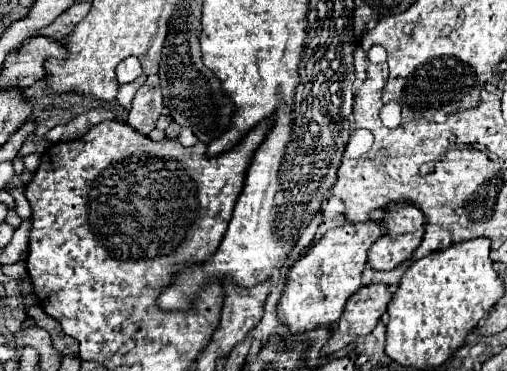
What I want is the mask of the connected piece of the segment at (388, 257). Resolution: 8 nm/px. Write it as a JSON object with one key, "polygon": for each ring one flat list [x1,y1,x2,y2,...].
{"polygon":[[399,203,399,205,391,205,387,211,389,213,385,215,383,223,387,225,389,233,383,235,379,241,375,241,373,247,369,249,369,267,375,271,391,271,401,263,405,263,407,259,411,259,413,251,419,247,425,233,425,215,415,205]]}

